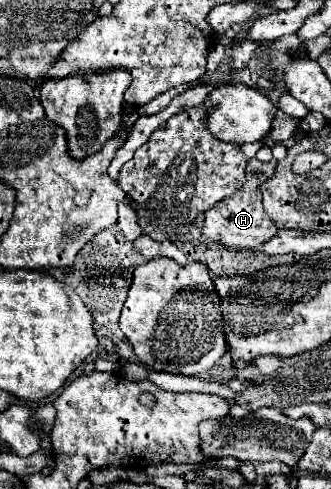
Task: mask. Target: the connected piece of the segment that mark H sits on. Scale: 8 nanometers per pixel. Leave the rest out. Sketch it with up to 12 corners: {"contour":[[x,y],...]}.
{"contour":[[276,159],[248,161],[244,187],[204,213],[200,241],[254,251],[278,229],[260,185]]}

